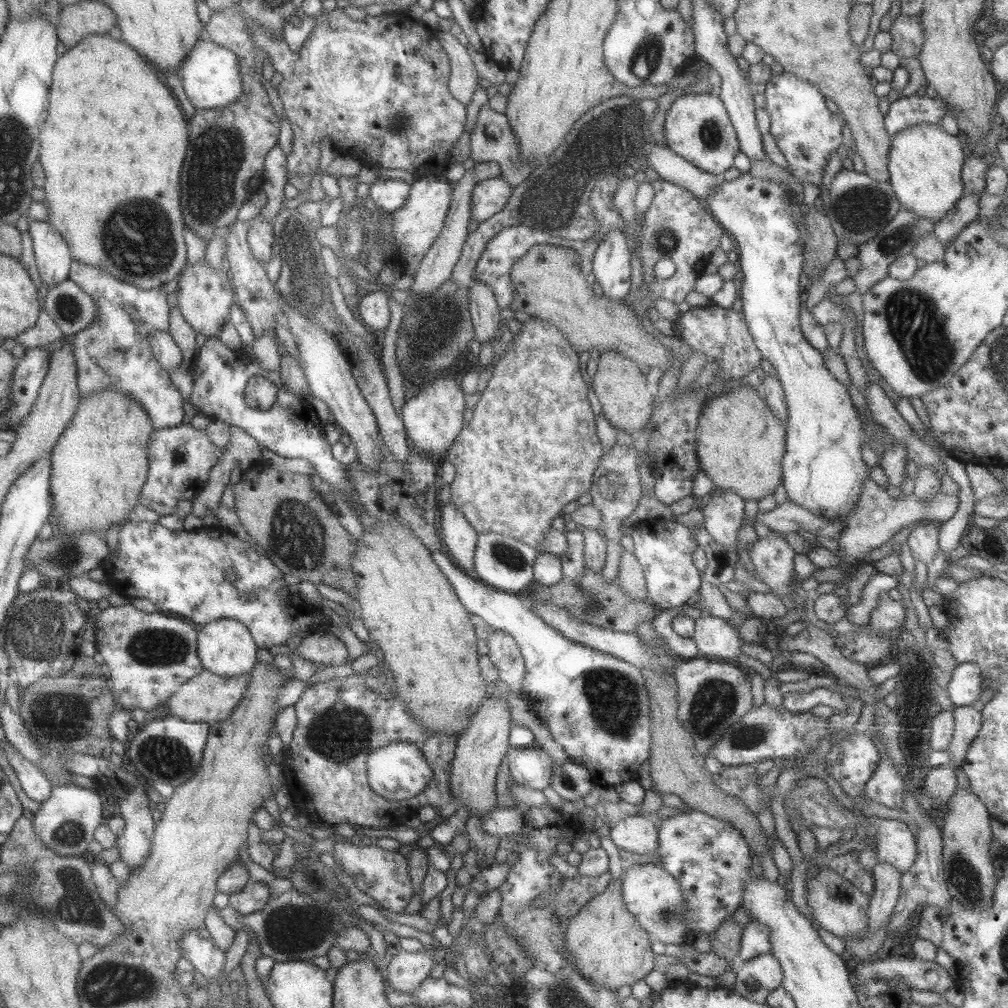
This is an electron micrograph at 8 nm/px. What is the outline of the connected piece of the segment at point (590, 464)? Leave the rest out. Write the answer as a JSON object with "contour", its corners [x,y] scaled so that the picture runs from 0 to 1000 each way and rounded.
{"contour":[[[525,315],[517,321],[516,328],[502,341],[502,348],[490,356],[488,371],[483,377],[483,382],[475,397],[468,407],[468,414],[465,420],[459,422],[455,431],[451,434],[449,440],[441,450],[441,455],[451,463],[451,473],[446,482],[446,497],[459,509],[463,519],[473,529],[489,528],[496,531],[506,532],[508,535],[528,542],[535,550],[545,549],[538,544],[538,532],[543,526],[547,526],[547,516],[557,509],[557,503],[573,492],[583,488],[586,480],[586,473],[594,455],[598,450],[598,442],[591,432],[590,414],[582,398],[582,385],[578,379],[578,373],[574,368],[571,347],[563,340],[563,337],[555,329],[555,325],[545,322],[545,319],[534,315]]]}

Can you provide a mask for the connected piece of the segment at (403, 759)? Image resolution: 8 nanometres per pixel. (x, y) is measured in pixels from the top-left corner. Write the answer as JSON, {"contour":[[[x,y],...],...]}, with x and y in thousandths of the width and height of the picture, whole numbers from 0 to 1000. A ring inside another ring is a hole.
{"contour":[[[396,736],[388,737],[385,742],[370,744],[364,752],[362,764],[366,782],[386,795],[398,796],[402,793],[412,792],[428,774],[428,763],[422,755],[420,747],[410,738]]]}

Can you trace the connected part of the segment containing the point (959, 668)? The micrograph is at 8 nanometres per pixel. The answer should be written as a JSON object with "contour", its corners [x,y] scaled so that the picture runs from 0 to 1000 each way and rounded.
{"contour":[[[949,658],[938,683],[945,701],[964,699],[978,681],[976,676],[977,673],[968,659]]]}

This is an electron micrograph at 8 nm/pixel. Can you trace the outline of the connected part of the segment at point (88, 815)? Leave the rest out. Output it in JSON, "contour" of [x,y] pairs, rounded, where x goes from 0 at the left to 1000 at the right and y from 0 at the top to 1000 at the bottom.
{"contour":[[[71,778],[53,781],[51,790],[33,807],[31,817],[38,832],[59,849],[80,850],[92,833],[92,826],[104,812],[100,809],[100,790]]]}

